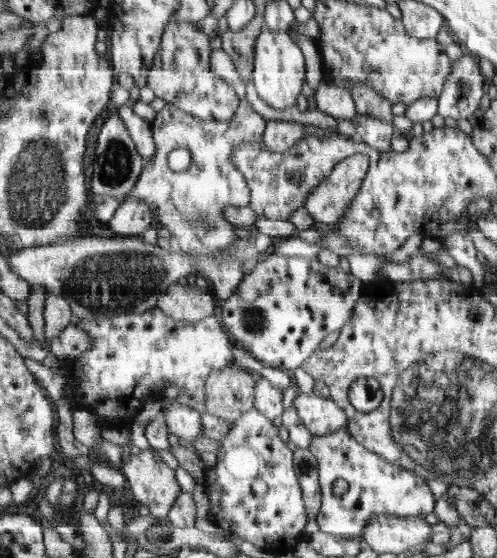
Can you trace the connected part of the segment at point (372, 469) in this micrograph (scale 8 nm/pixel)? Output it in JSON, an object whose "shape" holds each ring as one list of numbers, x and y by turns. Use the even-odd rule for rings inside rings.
{"shape":[[346,430,314,437,309,450,318,460,320,470,322,508,316,521,321,531,363,542,367,523,377,514,424,518,435,510,435,496,428,479,368,450],[339,478,346,481,348,489,337,496,335,480]]}

